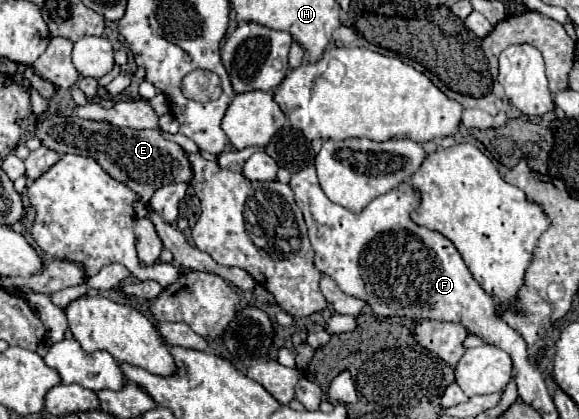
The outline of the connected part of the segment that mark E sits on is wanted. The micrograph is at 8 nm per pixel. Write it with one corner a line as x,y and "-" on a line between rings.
51,114
39,120
35,134
47,148
55,148
55,152
59,154
75,152
99,160
107,174
115,176
117,180
123,180
145,202
149,202
155,190
159,190
163,184
189,184
193,178
187,152
179,144
165,140
157,130
129,130
117,128
101,120
83,120
77,116

